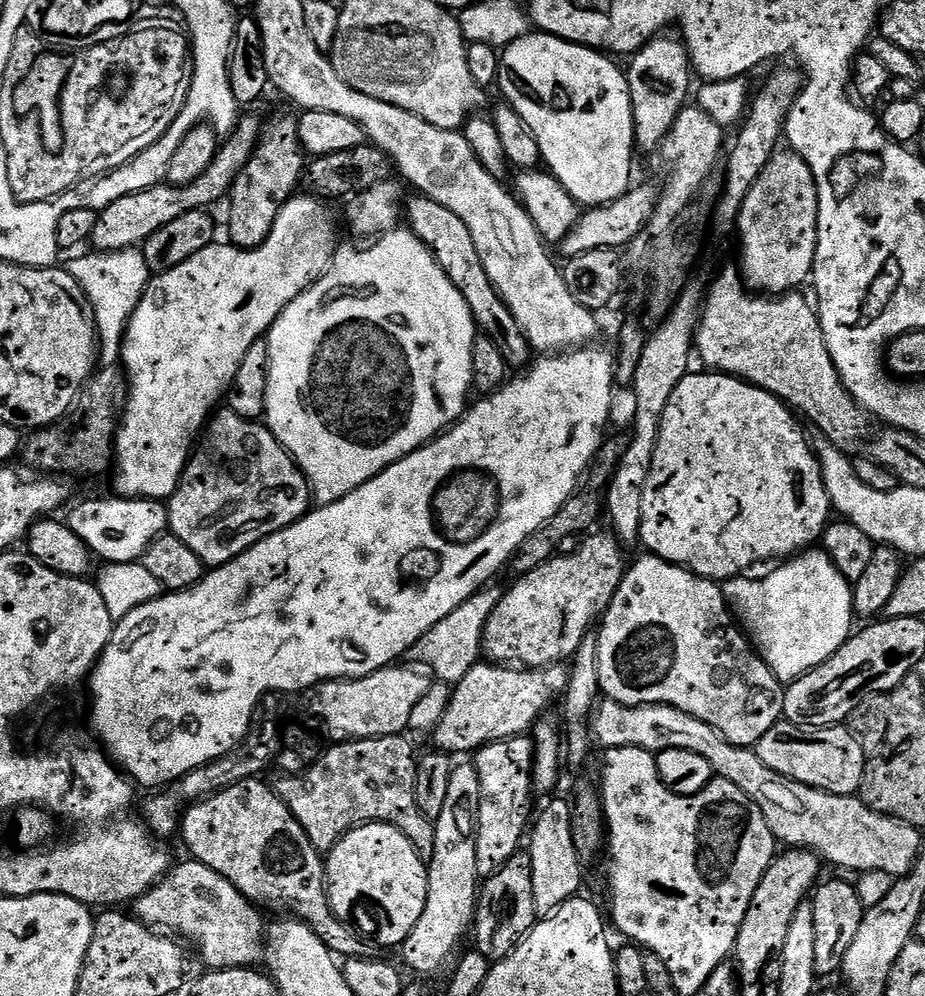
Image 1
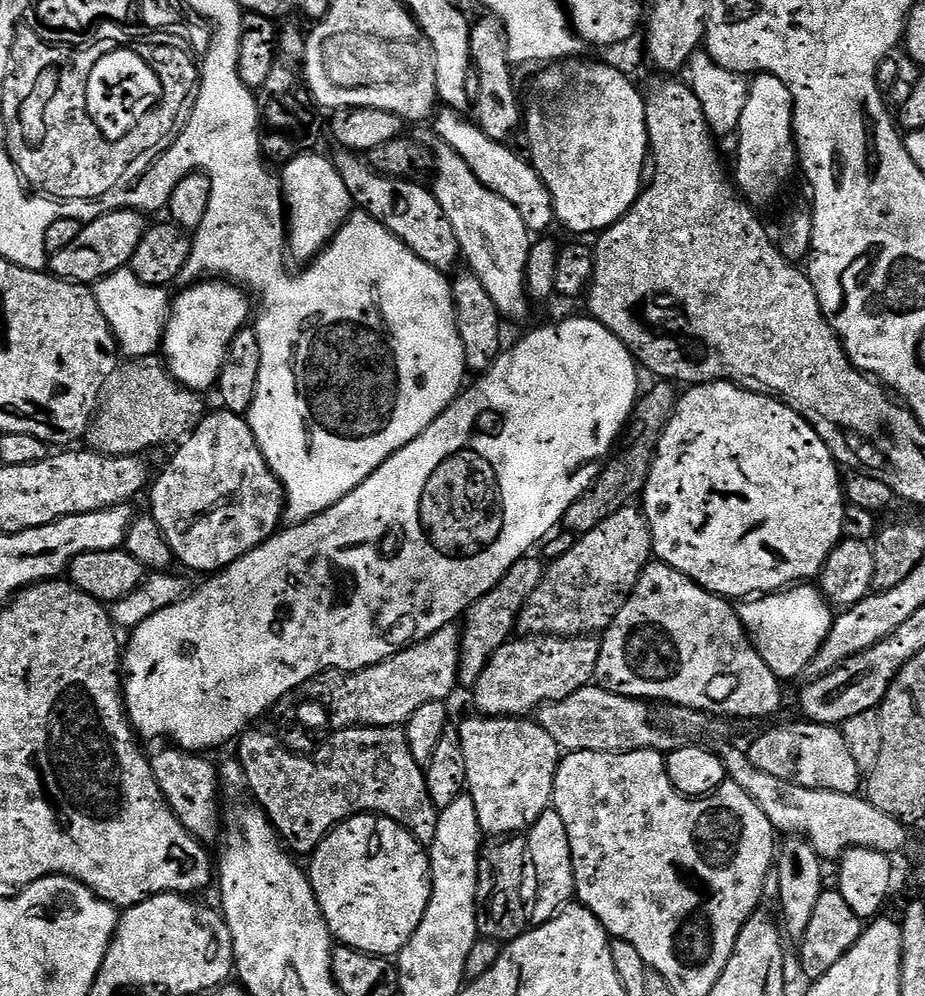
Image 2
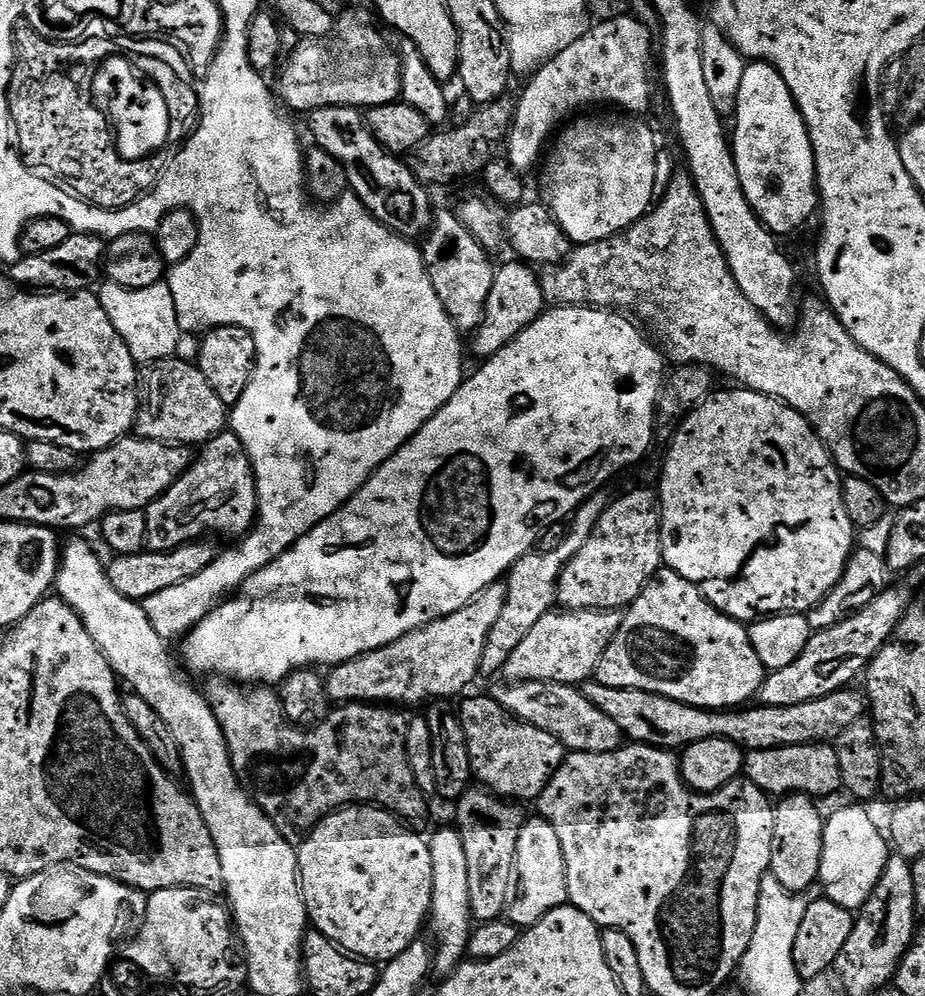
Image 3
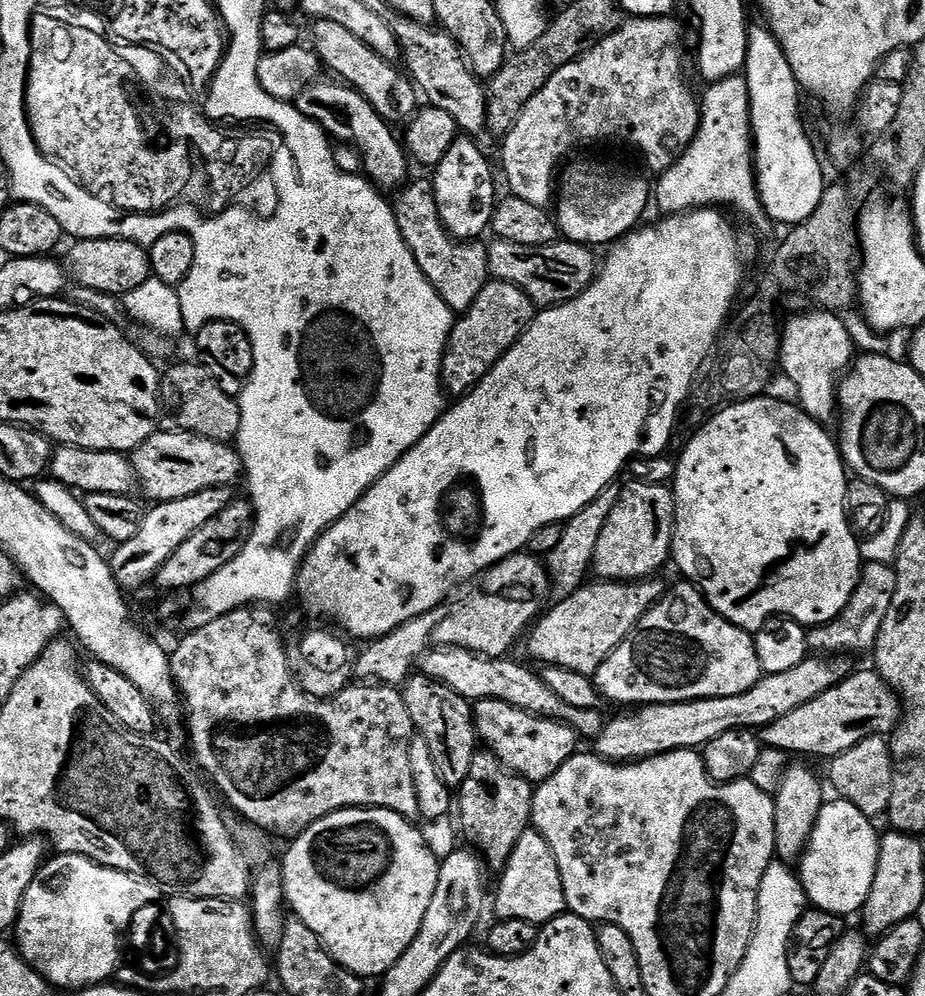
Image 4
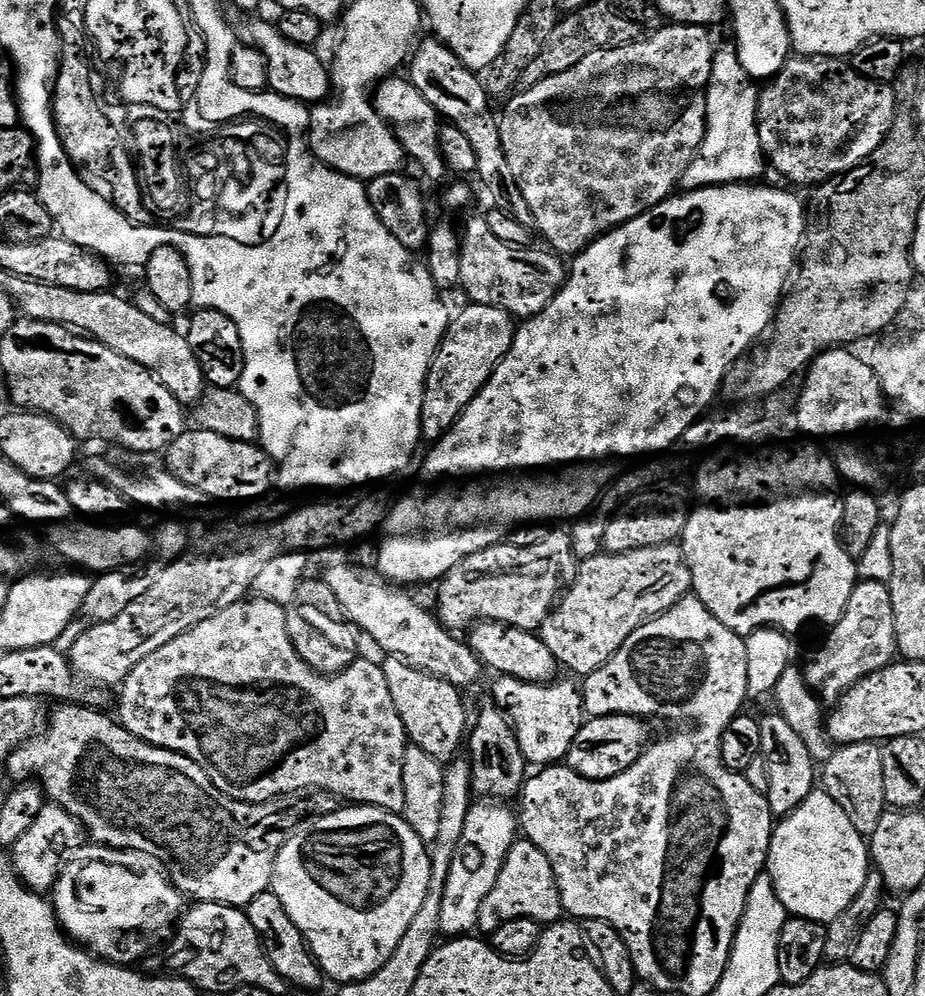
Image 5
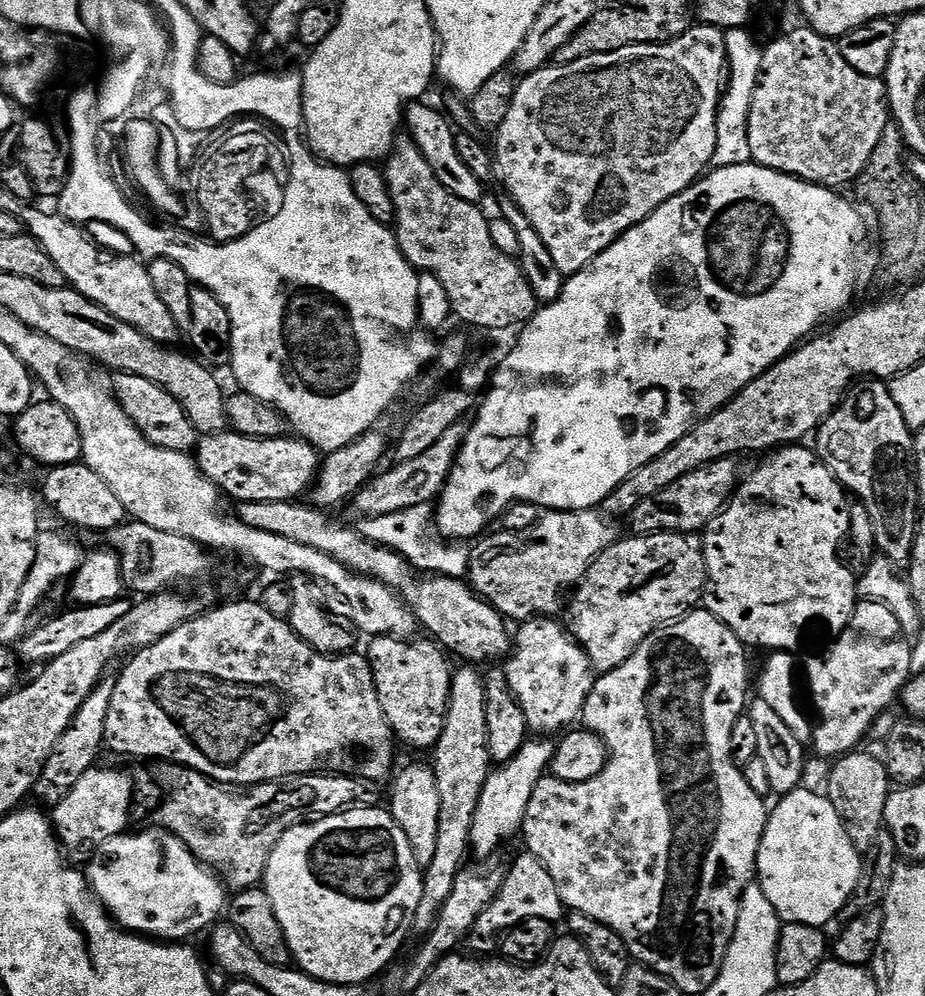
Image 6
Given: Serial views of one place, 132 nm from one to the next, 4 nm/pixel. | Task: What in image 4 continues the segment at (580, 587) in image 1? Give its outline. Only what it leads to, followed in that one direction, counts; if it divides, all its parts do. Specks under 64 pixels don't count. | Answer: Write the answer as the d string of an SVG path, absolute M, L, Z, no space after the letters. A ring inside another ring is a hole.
M633 479L632 484L620 488L618 502L610 510L606 522L602 526L602 534L598 534L598 544L594 546L594 556L591 562L591 571L597 572L600 580L618 580L631 582L644 580L657 575L656 572L670 560L670 536L660 525L660 516L671 517L674 512L672 493L664 484L653 484L638 479Z

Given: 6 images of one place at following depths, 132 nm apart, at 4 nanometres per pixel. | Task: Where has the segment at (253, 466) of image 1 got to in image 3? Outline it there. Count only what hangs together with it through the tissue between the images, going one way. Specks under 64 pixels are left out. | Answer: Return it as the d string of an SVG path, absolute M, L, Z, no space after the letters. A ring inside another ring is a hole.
M222 431L209 444L203 445L195 453L192 465L153 504L148 505L144 517L146 518L147 547L154 552L168 552L180 544L191 544L193 540L207 537L209 534L213 537L243 538L247 536L258 519L256 475L250 458L235 432Z

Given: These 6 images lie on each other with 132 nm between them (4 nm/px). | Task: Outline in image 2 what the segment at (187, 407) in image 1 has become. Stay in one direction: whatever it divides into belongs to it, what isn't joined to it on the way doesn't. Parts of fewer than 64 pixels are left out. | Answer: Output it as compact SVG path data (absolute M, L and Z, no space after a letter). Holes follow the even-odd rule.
M305 150L295 155L283 165L282 191L286 205L286 248L292 251L292 256L300 262L311 262L328 247L331 239L345 220L352 215L354 205L350 198L350 190L346 190L346 182L342 182L342 174L338 174L335 163L324 156L319 156L316 150ZM212 278L207 282L196 282L191 286L185 287L188 288L185 292L180 292L175 294L174 299L170 304L170 311L168 313L167 325L164 330L164 337L162 339L162 356L168 365L169 372L172 373L174 379L176 379L179 384L185 384L187 388L191 388L193 392L198 392L201 394L207 393L208 391L215 385L216 379L218 378L218 374L222 370L222 366L224 365L224 359L226 358L226 354L228 353L228 347L230 346L230 342L234 339L240 332L240 329L245 327L249 323L250 320L250 312L248 316L248 296L247 291L241 290L237 285L231 282L221 282L219 279Z

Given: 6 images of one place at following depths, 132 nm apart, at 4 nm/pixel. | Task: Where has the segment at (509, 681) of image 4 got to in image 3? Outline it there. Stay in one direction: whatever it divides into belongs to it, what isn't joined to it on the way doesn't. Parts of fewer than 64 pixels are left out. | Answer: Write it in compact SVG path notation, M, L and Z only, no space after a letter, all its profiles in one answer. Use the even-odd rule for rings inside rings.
M500 682L496 689L491 689L490 695L511 716L524 720L530 726L538 726L538 730L554 734L554 738L558 738L558 742L564 745L569 753L606 754L622 747L622 737L614 718L602 714L602 710L591 704L579 687L554 682Z

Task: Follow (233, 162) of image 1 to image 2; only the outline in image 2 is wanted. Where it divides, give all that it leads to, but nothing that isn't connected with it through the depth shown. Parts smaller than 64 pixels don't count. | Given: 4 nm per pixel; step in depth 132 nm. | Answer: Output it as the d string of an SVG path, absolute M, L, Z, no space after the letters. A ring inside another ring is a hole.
M115 208L112 212L104 212L98 218L87 221L81 227L78 238L74 238L74 242L70 242L70 246L66 246L66 250L58 250L51 253L49 264L46 264L47 271L53 276L59 276L62 280L73 280L75 284L87 284L92 286L97 281L118 271L127 269L132 263L132 255L138 246L140 239L144 237L146 231L145 213L136 212L133 208Z

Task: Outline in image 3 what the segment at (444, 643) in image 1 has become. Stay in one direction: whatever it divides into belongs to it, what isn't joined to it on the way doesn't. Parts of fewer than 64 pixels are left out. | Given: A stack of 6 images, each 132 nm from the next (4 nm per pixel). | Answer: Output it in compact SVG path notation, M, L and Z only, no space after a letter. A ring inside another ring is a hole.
M604 490L593 492L571 517L568 536L562 542L562 546L557 546L556 549L549 552L533 550L520 559L507 573L508 594L502 606L502 615L498 617L498 622L494 622L494 630L490 630L490 638L486 642L486 650L482 654L481 677L499 677L504 671L506 662L510 662L510 654L514 654L514 650L518 650L522 638L526 638L526 634L530 634L530 629L547 612L551 612L557 607L556 587L560 584L560 575L566 570L570 558L574 558L574 554L578 554L578 550L582 550L582 546L586 546L586 542L590 542L609 503L610 496L607 496Z

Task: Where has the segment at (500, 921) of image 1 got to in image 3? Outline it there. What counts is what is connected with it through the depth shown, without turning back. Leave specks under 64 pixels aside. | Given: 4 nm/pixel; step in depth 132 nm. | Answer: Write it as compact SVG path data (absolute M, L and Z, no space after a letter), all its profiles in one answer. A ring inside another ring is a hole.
M480 786L465 792L455 801L454 808L457 808L454 824L466 850L466 870L470 870L473 917L480 922L501 919L509 911L514 896L518 834L524 825L526 813L520 809L523 807L513 806Z

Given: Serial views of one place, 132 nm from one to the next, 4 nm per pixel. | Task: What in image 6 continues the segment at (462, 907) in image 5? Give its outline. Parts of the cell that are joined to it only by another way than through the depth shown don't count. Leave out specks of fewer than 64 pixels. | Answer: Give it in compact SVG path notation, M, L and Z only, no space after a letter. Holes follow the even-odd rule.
M529 738L510 762L488 773L486 786L482 786L482 798L478 798L478 810L474 810L474 826L470 826L470 852L480 859L477 861L487 861L484 860L487 856L494 855L515 832L517 835L523 829L526 806L530 806L534 786L545 779L555 753L556 744L551 739Z

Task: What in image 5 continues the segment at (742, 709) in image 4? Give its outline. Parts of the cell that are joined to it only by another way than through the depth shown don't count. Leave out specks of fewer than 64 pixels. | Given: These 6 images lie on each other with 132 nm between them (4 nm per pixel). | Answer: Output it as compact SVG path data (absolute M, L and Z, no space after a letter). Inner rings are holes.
M593 716L585 719L574 746L566 757L567 767L587 780L609 780L634 766L650 743L647 719L639 716Z

